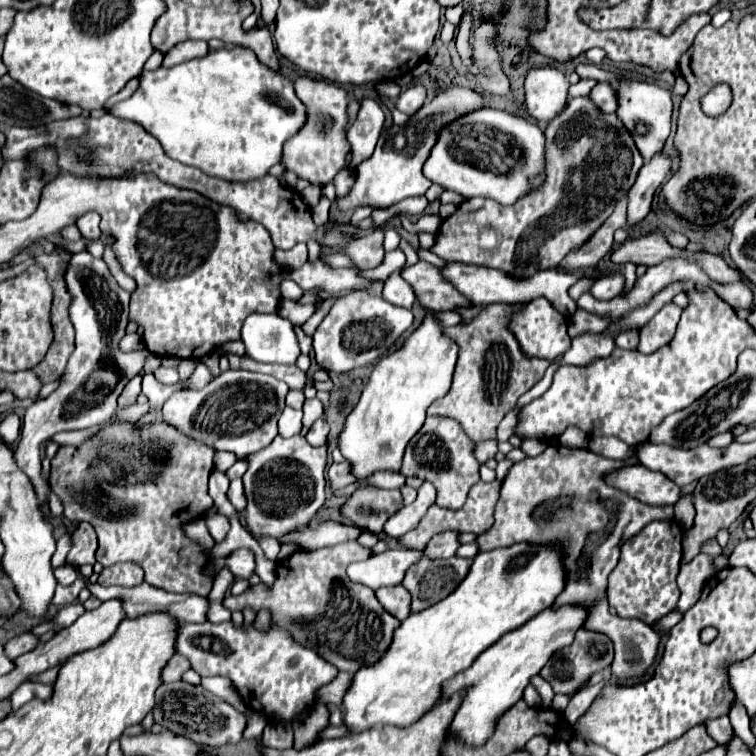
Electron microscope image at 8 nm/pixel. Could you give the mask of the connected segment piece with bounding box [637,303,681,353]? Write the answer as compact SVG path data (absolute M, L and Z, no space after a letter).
M669 303L665 305L647 325L643 325L641 331L641 341L639 341L639 351L641 353L653 353L659 347L667 345L673 339L675 333L675 325L679 323L679 315L681 315L681 307Z

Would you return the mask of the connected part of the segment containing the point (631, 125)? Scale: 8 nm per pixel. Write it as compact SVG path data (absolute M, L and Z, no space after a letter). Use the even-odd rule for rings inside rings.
M579 63L575 71L581 79L593 79L597 83L609 83L613 87L613 91L617 95L617 105L619 105L617 117L629 129L629 133L645 161L649 161L653 155L657 155L663 149L663 145L671 133L671 115L673 115L673 103L671 103L673 93L669 89L663 89L653 83L637 81L633 77L623 77L613 71L605 71L593 63Z

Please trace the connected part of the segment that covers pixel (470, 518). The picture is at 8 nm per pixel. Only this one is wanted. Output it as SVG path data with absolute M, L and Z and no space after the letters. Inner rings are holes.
M493 481L493 483L475 483L469 491L469 497L465 501L465 505L457 511L451 511L451 509L445 509L445 507L439 507L439 505L431 505L427 515L421 519L419 527L409 531L407 535L399 537L407 547L413 547L413 549L423 549L427 545L427 541L437 535L437 533L443 533L443 531L457 531L457 533L481 533L481 531L487 531L491 525L493 525L493 507L497 503L497 495L499 495L499 487L501 483L499 481Z

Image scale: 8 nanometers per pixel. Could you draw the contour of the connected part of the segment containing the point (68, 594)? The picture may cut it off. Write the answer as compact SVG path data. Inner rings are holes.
M73 583L73 585L57 585L55 589L55 595L53 595L53 605L69 605L73 601L77 601L79 597L79 591L85 587L85 583Z

